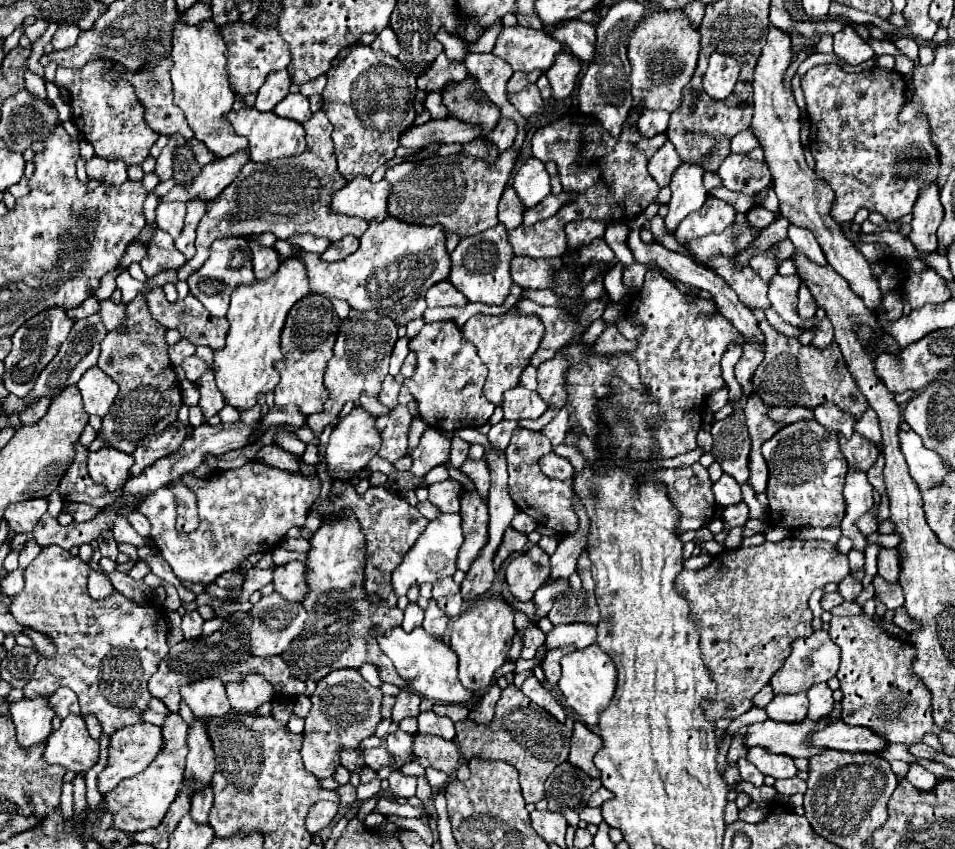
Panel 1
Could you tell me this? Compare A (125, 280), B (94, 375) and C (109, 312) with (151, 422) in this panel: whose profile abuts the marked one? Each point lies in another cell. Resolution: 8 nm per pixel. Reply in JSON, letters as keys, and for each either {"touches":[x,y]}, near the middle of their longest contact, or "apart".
{"A":{"touches":[138,293]},"B":{"touches":[115,381]},"C":{"touches":[126,321]}}

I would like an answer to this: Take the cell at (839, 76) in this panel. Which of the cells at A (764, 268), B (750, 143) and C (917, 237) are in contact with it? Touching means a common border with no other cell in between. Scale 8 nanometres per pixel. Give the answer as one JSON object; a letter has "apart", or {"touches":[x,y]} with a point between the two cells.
{"A":"apart","B":"apart","C":{"touches":[919,191]}}

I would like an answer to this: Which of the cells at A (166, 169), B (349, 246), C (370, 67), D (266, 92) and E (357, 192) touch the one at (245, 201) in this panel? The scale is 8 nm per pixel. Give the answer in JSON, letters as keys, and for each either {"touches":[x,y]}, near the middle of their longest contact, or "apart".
{"A":"apart","B":{"touches":[344,236]},"C":{"touches":[333,145]},"D":"apart","E":{"touches":[342,213]}}

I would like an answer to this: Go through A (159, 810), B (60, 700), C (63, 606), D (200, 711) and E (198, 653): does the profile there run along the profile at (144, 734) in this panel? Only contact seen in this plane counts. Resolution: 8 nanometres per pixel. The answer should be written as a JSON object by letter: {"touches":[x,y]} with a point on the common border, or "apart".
{"A":{"touches":[146,767]},"B":"apart","C":{"touches":[125,726]},"D":"apart","E":"apart"}

